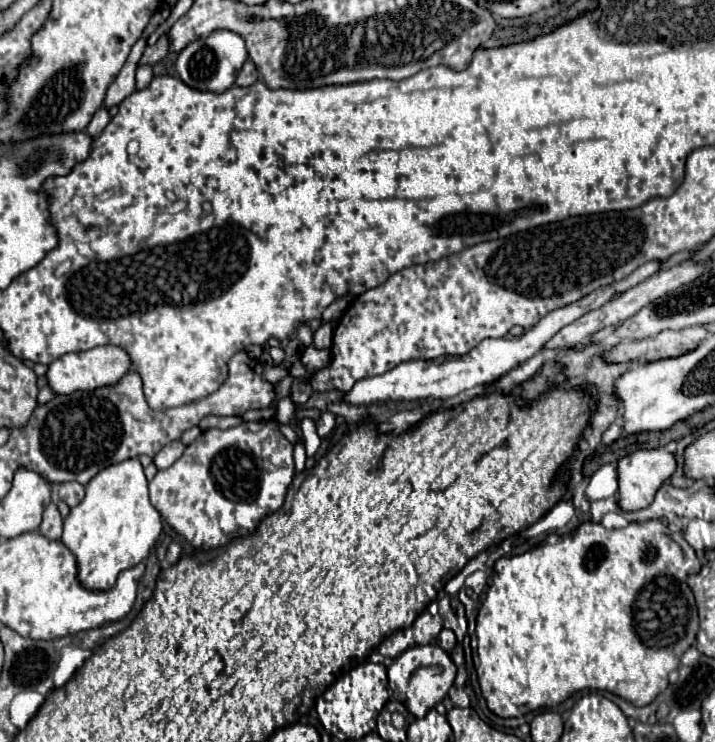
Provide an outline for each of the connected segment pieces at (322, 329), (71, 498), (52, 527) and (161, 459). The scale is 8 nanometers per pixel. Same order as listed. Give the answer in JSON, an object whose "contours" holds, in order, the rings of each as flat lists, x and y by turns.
{"contours":[[[325,321,325,323,321,323,321,325,319,325,319,329,315,331,315,337,313,337,315,347,319,347,319,349,323,349,323,347,331,347,333,327,335,327,335,323,333,323,333,321]],[[61,483,59,485,59,499,65,501,69,507,75,507,85,497,85,487,79,483]],[[49,503,43,511,43,523,39,527,39,533,49,539,59,539,63,533,63,517,57,509,57,503]],[[171,441,155,455,153,463,157,465,157,469,167,469,169,465,173,465,173,461,177,461,177,457,181,457,183,451,185,451,185,445,181,441]]]}

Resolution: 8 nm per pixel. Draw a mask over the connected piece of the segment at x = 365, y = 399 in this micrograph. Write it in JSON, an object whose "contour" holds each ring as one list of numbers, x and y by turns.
{"contour":[[647,261,645,265,641,265,641,269,635,269,623,281,617,281,613,285,605,285,601,289,595,289,593,293,589,293,589,297,583,297,581,301,575,301,573,305,565,305,561,309,555,309,555,311,547,313,535,327,531,327,529,331,525,331,519,337,485,339,477,347,473,347,469,353,459,355,459,357,443,357,443,359,433,359,433,361,425,361,425,359,405,361,405,363,397,365,395,369,391,369,389,373,385,373,381,377,367,377,363,381,357,381,355,387,351,389,351,393,345,395,345,401,353,403,353,405,369,405,369,403,387,401,387,399,393,399,393,401,413,401,413,399,425,399,425,397,435,397,435,399,443,399,445,401,445,399,451,399,451,397,455,397,455,395,459,395,459,393,463,393,467,389,473,389,475,385,491,383,493,379,509,373,517,365,525,363,527,359,531,359,533,355,543,351,545,341,549,341,549,337,553,337,565,325,577,321,579,317,583,317,585,313,589,313,593,309,599,309,601,305,605,305,615,295,625,293,631,287,635,287,637,283,641,283,647,277,655,275,661,269,661,263,663,261]]}

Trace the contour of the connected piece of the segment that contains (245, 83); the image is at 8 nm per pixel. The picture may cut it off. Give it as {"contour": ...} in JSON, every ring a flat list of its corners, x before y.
{"contour":[[247,61,247,63,243,65,243,69,241,69,241,73,237,75,235,85,237,85,237,87,249,87,249,85,253,85,257,79,259,79,259,73,257,73,253,61]]}

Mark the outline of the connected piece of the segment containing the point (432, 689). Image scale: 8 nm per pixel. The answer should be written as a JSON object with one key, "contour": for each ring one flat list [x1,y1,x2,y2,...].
{"contour":[[413,645,403,651,387,669,389,687,397,701,401,701,409,713,415,717,425,717,429,709,433,709,447,695,449,687,455,681,455,663,439,645]]}

